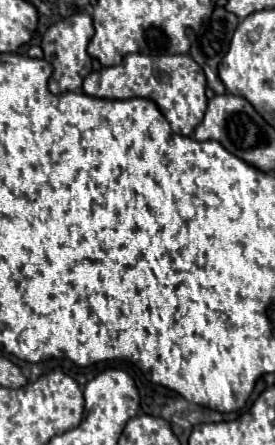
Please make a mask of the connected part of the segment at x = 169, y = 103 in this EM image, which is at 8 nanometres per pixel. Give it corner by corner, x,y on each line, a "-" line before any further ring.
142,53
126,55
120,65
92,71
82,85
84,93
102,99
132,99
144,97
154,101
170,127
178,135
192,135
206,111
206,77
190,55
160,55
148,57

